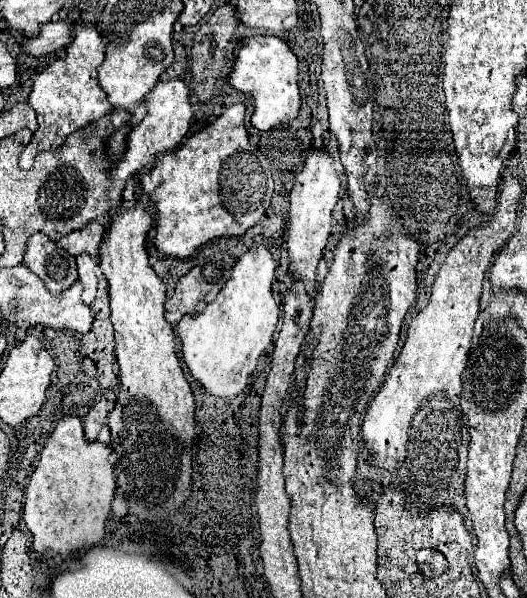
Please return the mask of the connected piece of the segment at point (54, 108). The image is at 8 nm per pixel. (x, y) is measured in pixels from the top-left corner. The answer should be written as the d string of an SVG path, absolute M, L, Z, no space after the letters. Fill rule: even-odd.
M76 24L74 26L74 40L66 48L66 56L52 62L48 68L44 68L30 92L30 106L34 106L38 114L38 130L34 132L30 144L20 156L20 168L28 170L34 162L34 156L42 150L50 150L60 146L68 134L76 132L78 128L100 120L104 114L112 112L112 106L106 98L106 92L100 88L96 80L96 68L104 60L104 40L94 24Z

